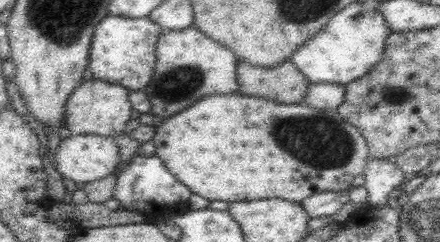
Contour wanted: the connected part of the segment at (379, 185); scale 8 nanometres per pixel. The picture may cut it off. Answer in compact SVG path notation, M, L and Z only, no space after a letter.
M387 158L370 159L363 174L364 187L369 192L368 203L373 207L387 204L390 193L408 179L399 166Z

